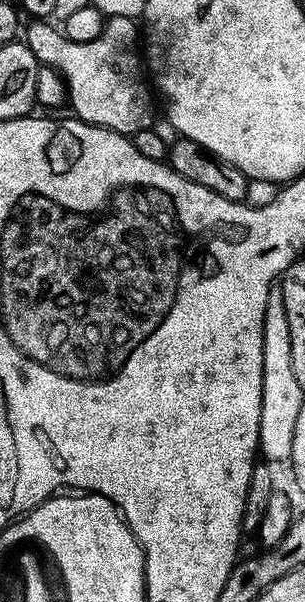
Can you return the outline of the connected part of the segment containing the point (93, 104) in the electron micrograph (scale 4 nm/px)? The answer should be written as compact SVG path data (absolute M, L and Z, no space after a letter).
M107 18L101 34L88 43L68 39L65 32L52 27L47 20L34 19L29 23L24 29L24 43L36 55L41 66L61 74L66 83L70 107L73 107L73 114L79 120L129 137L141 130L151 129L158 113L154 111L151 86L142 64L140 27L135 18Z

